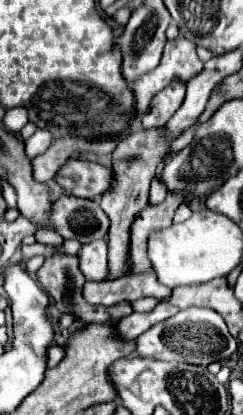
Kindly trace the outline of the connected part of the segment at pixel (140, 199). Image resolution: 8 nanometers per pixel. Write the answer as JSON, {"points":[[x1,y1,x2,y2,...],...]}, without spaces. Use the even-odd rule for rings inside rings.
{"points":[[133,130,125,140,117,144,117,150,113,152,113,170,117,174,117,186,113,186,113,192,105,194,101,198,103,212,111,218,109,228,109,274,105,280,117,280,131,274,131,256,129,256,129,238,131,238,131,224,135,222,137,214,149,204,149,182,157,174,157,166,169,148,169,142,161,138,159,130],[127,156,135,156,133,162,125,162]]}

